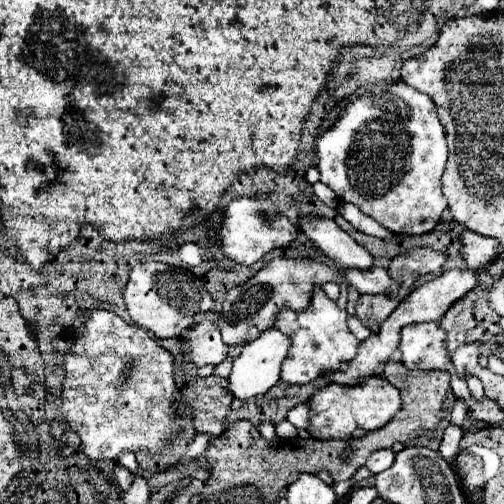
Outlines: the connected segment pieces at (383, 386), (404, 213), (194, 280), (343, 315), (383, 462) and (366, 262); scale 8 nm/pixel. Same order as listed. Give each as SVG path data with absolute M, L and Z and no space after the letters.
M371 376L355 386L327 384L309 398L309 426L307 432L317 440L347 440L355 428L377 430L383 428L401 410L399 390L393 388L385 378Z
M401 80L395 84L369 86L347 104L335 124L317 138L315 156L321 174L319 180L327 184L341 202L355 204L363 214L371 216L393 234L427 234L439 224L441 214L447 208L441 190L441 174L447 162L447 140L437 118L437 108L427 94Z
M145 262L133 266L123 290L123 302L133 324L147 328L157 338L181 336L195 324L195 314L209 312L213 306L209 292L195 274L163 262Z
M315 288L311 304L303 312L283 308L283 312L275 316L273 324L273 328L291 340L291 348L281 366L281 380L287 384L307 384L327 372L347 370L347 362L357 356L359 346L359 340L347 328L347 316L347 310L341 310L333 300L329 300L321 288Z
M389 448L389 450L377 450L369 456L367 460L367 468L373 472L373 474L379 474L383 470L387 470L391 464L393 464L393 458L395 458L395 452Z
M321 216L299 218L299 228L325 256L335 262L337 268L367 270L373 266L371 254L361 248L347 232L343 232L333 220Z

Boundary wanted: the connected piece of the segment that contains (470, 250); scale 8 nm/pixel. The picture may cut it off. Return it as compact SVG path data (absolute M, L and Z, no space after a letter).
M467 228L459 232L459 254L463 256L467 268L491 266L497 260L497 240L475 234Z

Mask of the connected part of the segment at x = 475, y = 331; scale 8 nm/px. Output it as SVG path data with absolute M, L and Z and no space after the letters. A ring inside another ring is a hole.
M477 286L473 288L467 296L463 296L459 302L455 302L449 312L439 320L441 328L447 330L447 350L449 354L455 352L461 344L469 344L469 342L479 342L481 340L481 326L475 322L473 318L473 302L475 298L481 294L483 290Z

